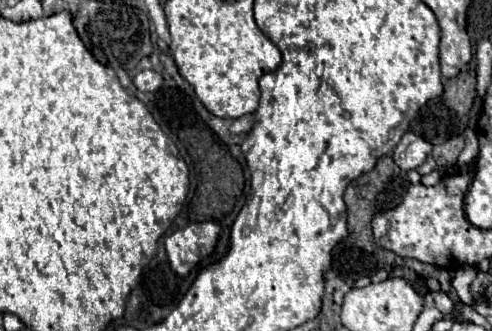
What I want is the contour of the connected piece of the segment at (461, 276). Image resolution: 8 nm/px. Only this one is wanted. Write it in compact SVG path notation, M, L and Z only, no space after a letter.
M464 265L464 267L460 267L460 269L456 271L456 275L454 275L454 279L452 279L452 287L456 289L458 297L462 299L462 303L464 303L464 305L470 305L470 307L472 307L472 293L470 293L470 285L472 285L474 277L476 277L476 269L474 269L474 267Z

